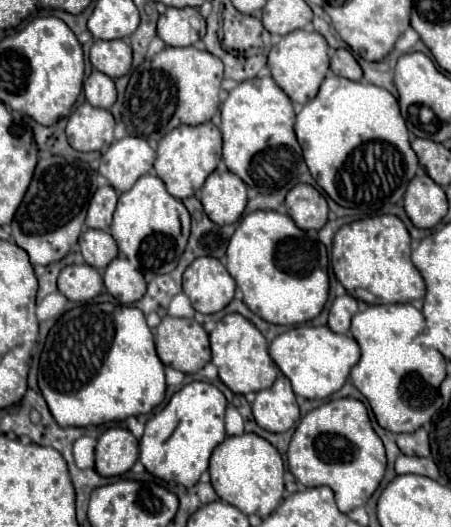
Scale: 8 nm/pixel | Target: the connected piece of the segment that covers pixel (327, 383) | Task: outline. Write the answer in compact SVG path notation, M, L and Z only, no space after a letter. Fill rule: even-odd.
M301 325L277 335L269 345L269 355L281 373L289 377L295 395L305 399L325 399L345 385L351 367L359 361L359 345L353 337L333 333L329 327Z

